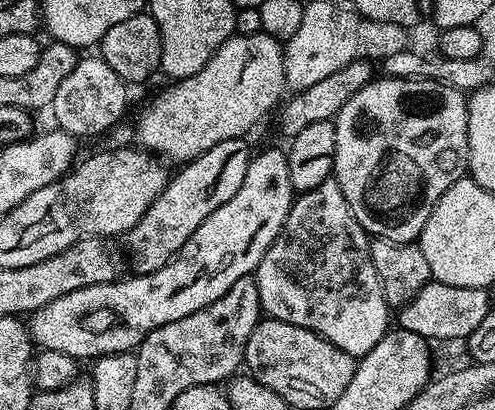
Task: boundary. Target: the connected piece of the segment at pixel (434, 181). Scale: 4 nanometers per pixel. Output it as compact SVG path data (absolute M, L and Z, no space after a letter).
M421 76L419 78L390 78L381 77L382 80L375 82L369 80L342 108L337 112L334 119L336 123L336 143L334 144L334 164L332 173L334 181L342 188L342 196L346 196L346 204L350 204L350 212L362 224L362 228L370 236L394 240L395 242L415 243L419 239L422 228L426 220L430 220L430 212L434 212L434 204L454 184L458 179L465 177L468 170L468 98L455 86L448 85L447 81L435 80L431 82L431 77Z

